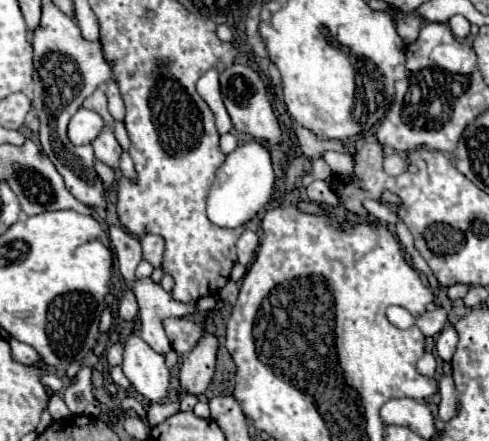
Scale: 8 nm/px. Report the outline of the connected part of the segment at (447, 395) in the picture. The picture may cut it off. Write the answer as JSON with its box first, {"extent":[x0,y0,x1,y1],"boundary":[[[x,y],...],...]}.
{"extent":[439,376,457,422],"boundary":[[[443,376],[439,380],[439,394],[441,394],[439,418],[447,422],[457,414],[457,390],[453,386],[453,378],[451,376]]]}

